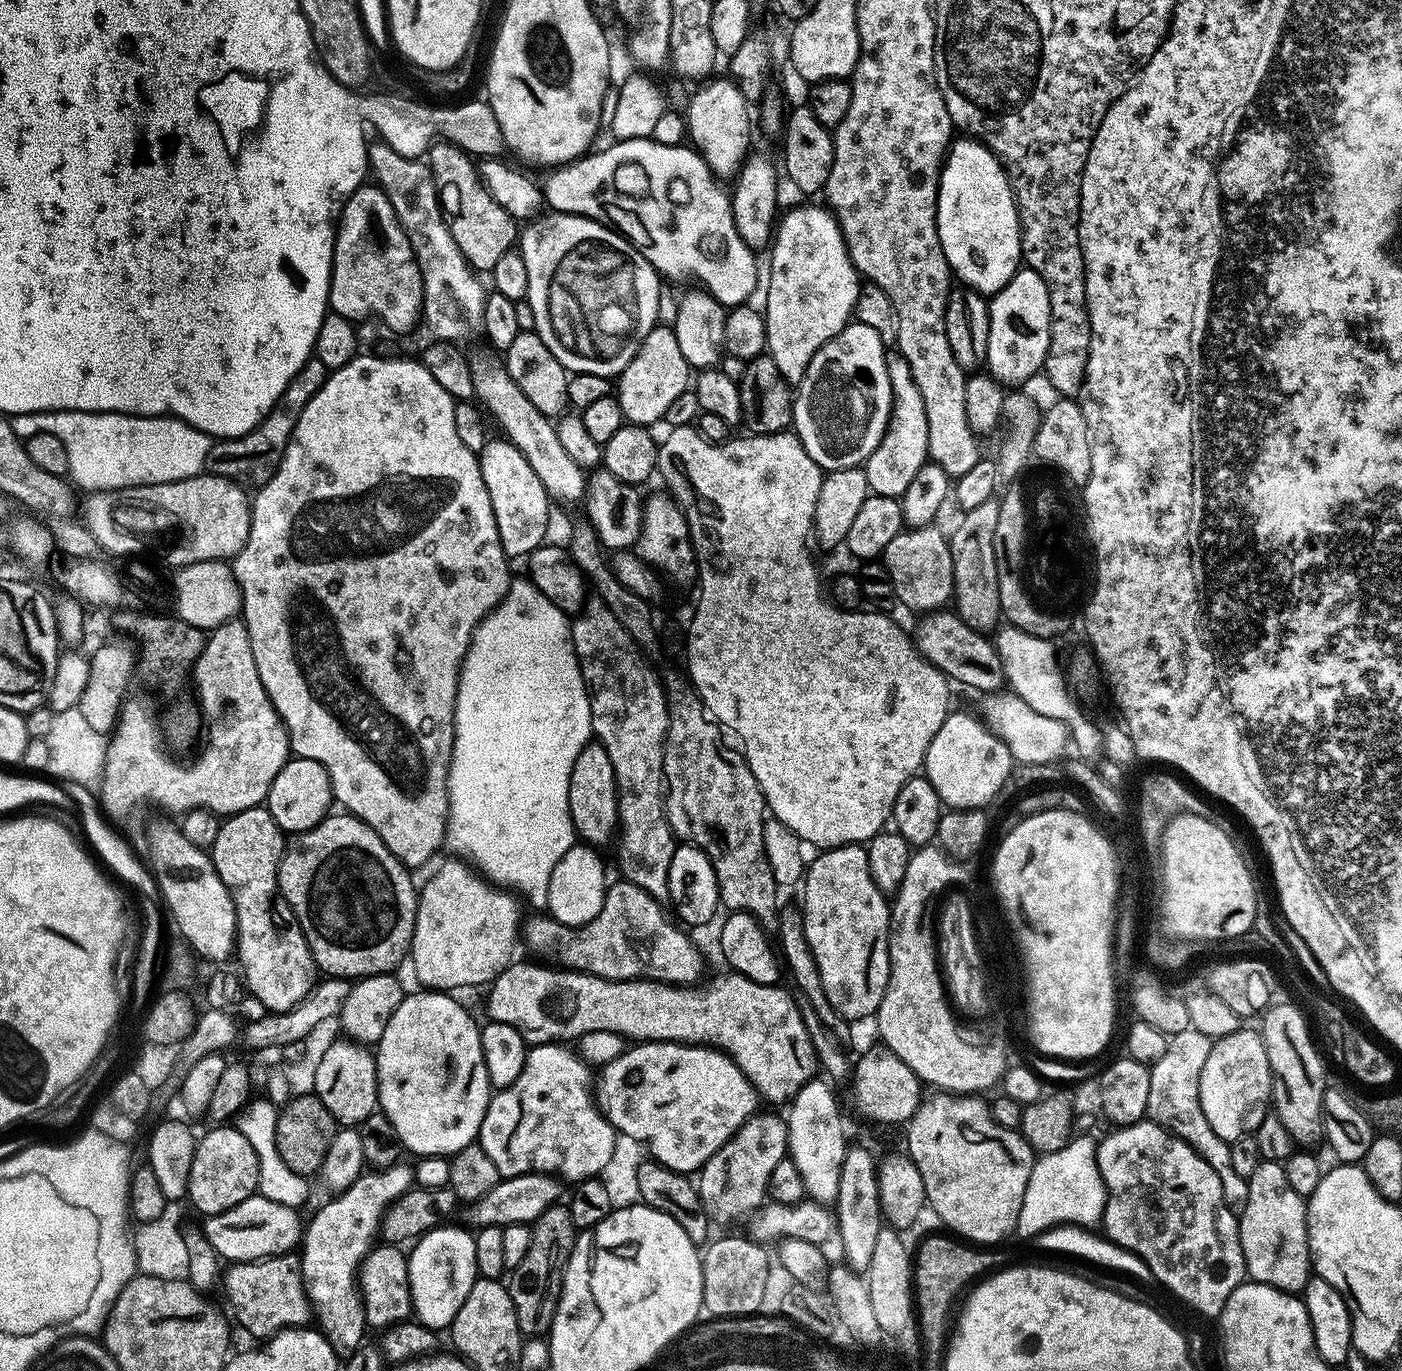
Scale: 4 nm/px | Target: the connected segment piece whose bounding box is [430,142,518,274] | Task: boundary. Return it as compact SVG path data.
M436 142L431 145L430 167L432 178L436 182L436 194L440 198L440 207L444 213L444 219L448 221L448 229L458 246L458 250L464 255L469 269L476 268L484 274L491 273L494 266L498 266L498 258L502 254L513 251L518 240L518 224L513 220L502 206L494 200L488 192L488 186L484 183L473 157L463 149L449 142Z

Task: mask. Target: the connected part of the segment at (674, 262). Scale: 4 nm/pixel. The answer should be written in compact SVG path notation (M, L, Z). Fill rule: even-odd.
M649 138L647 140L621 140L619 142L612 142L605 152L593 151L591 154L585 155L582 159L570 165L565 165L558 168L551 173L552 176L548 180L548 184L543 185L544 199L547 207L556 214L571 214L573 216L587 216L589 220L599 220L601 222L607 221L608 204L604 200L600 200L600 192L604 192L612 184L612 220L610 219L610 227L613 232L620 233L624 239L631 242L636 249L643 254L649 262L655 267L656 271L665 276L697 276L707 291L711 292L712 297L719 304L725 306L735 306L737 304L745 303L749 299L748 295L756 288L756 255L753 249L748 248L742 238L738 234L738 230L734 226L734 218L732 217L732 202L727 191L722 192L716 184L717 179L706 166L704 159L700 157L699 152L693 150L688 146L662 146L656 143L655 140ZM720 240L720 260L716 256L707 256L704 253L704 243L716 244Z

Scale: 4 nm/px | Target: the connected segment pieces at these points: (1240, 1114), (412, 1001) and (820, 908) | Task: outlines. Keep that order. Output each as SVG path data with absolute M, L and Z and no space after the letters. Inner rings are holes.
M1259 1031L1231 1032L1213 1043L1206 1064L1202 1066L1202 1114L1206 1114L1206 1122L1210 1122L1218 1138L1229 1142L1237 1140L1249 1131L1251 1124L1260 1124L1262 1118L1269 1115L1273 1087L1274 1077L1266 1058L1263 1035Z
M419 990L405 995L394 1010L380 1043L375 1045L378 1108L394 1126L401 1145L417 1157L450 1158L458 1150L470 1146L480 1135L482 1118L488 1109L490 1085L486 1062L482 1058L480 1028L472 1016L455 1000L455 995L435 990Z
M844 844L819 855L807 865L802 880L806 942L814 954L822 989L834 1010L849 1022L862 1020L876 1015L886 994L890 974L890 904L871 877L867 847Z

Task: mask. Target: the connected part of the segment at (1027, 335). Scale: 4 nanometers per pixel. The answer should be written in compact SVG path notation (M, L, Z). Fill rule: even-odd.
M1027 266L1021 267L1010 278L1010 282L1001 292L991 297L988 306L988 317L990 318L990 342L988 343L988 359L986 361L987 371L993 380L1001 385L1016 384L1012 386L1024 386L1032 375L1039 373L1044 367L1044 359L1048 353L1050 338L1050 326L1052 315L1050 314L1050 296L1046 290L1046 284L1034 269Z

